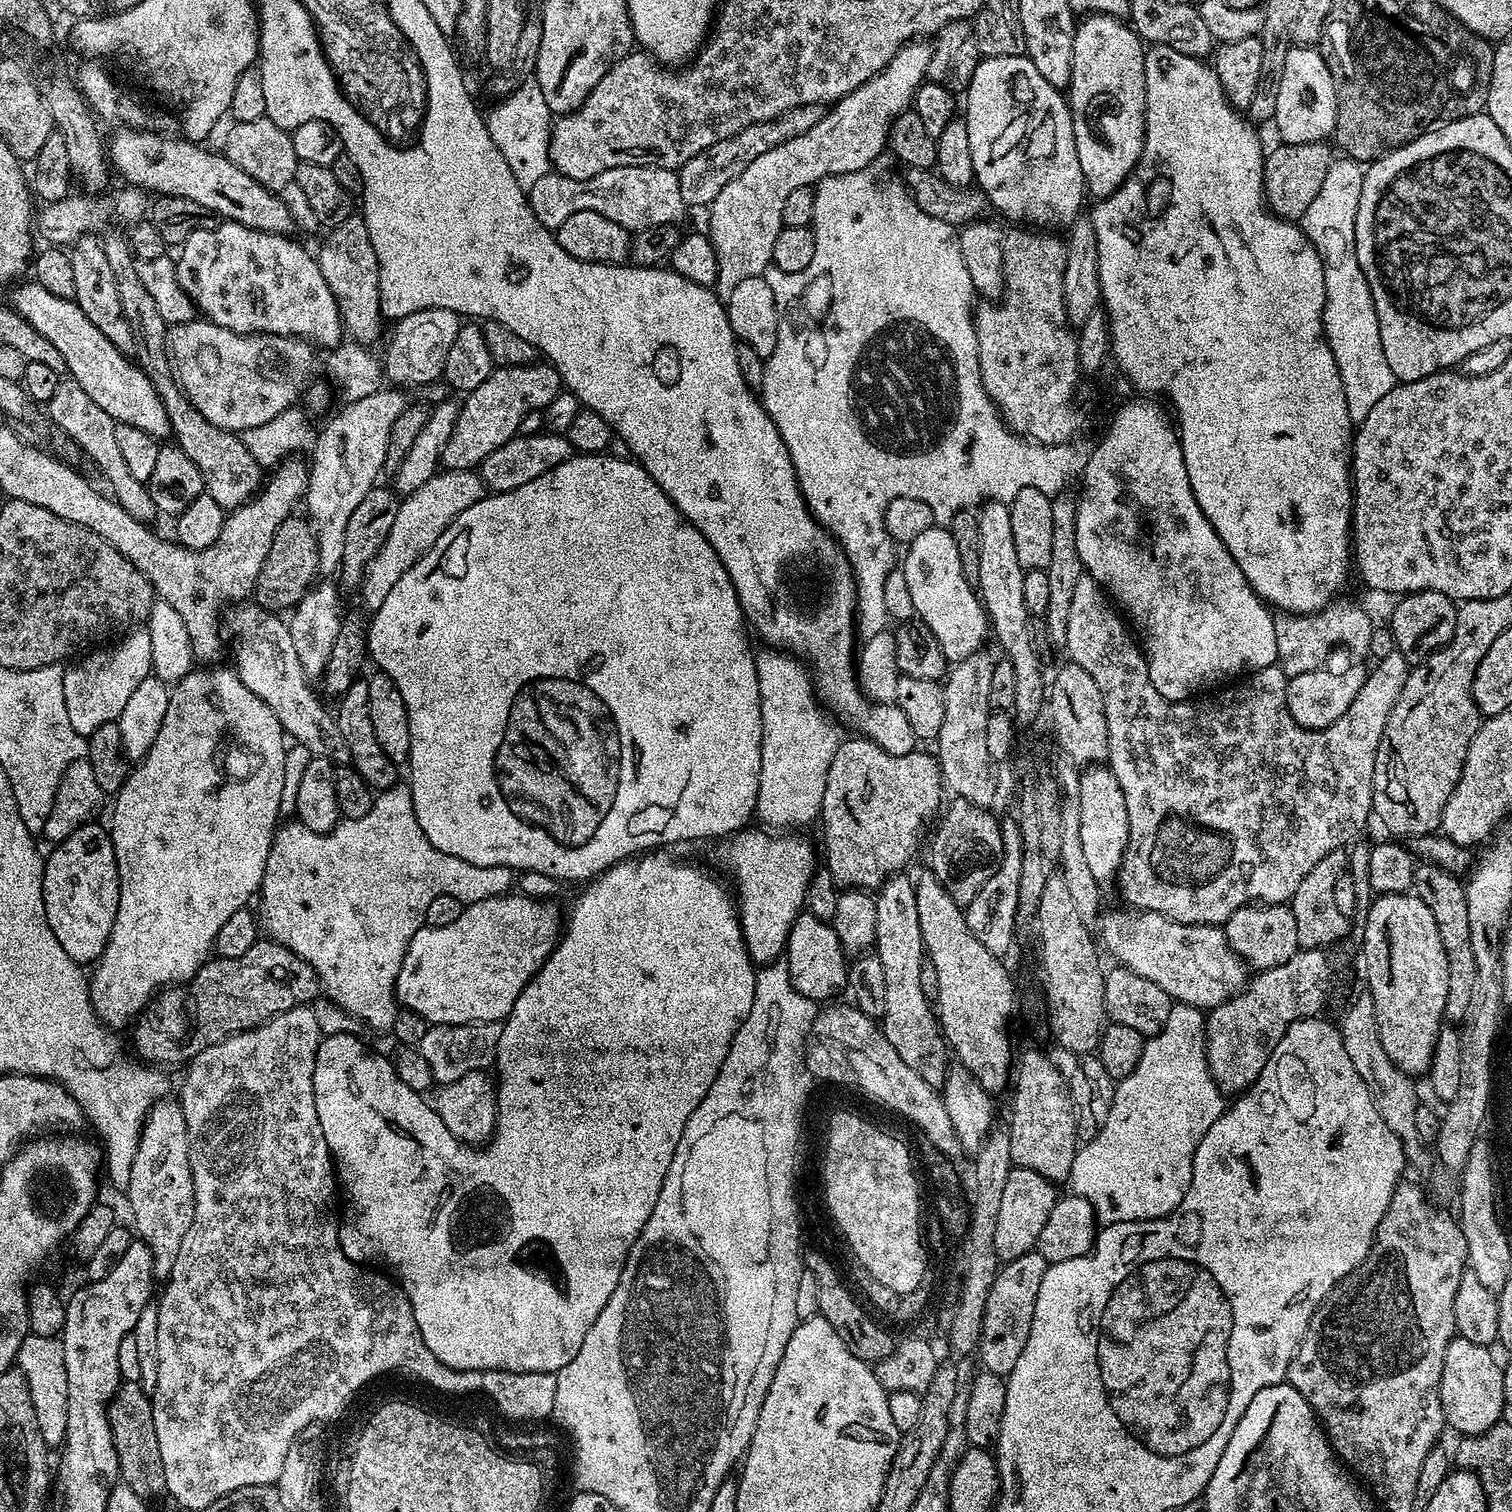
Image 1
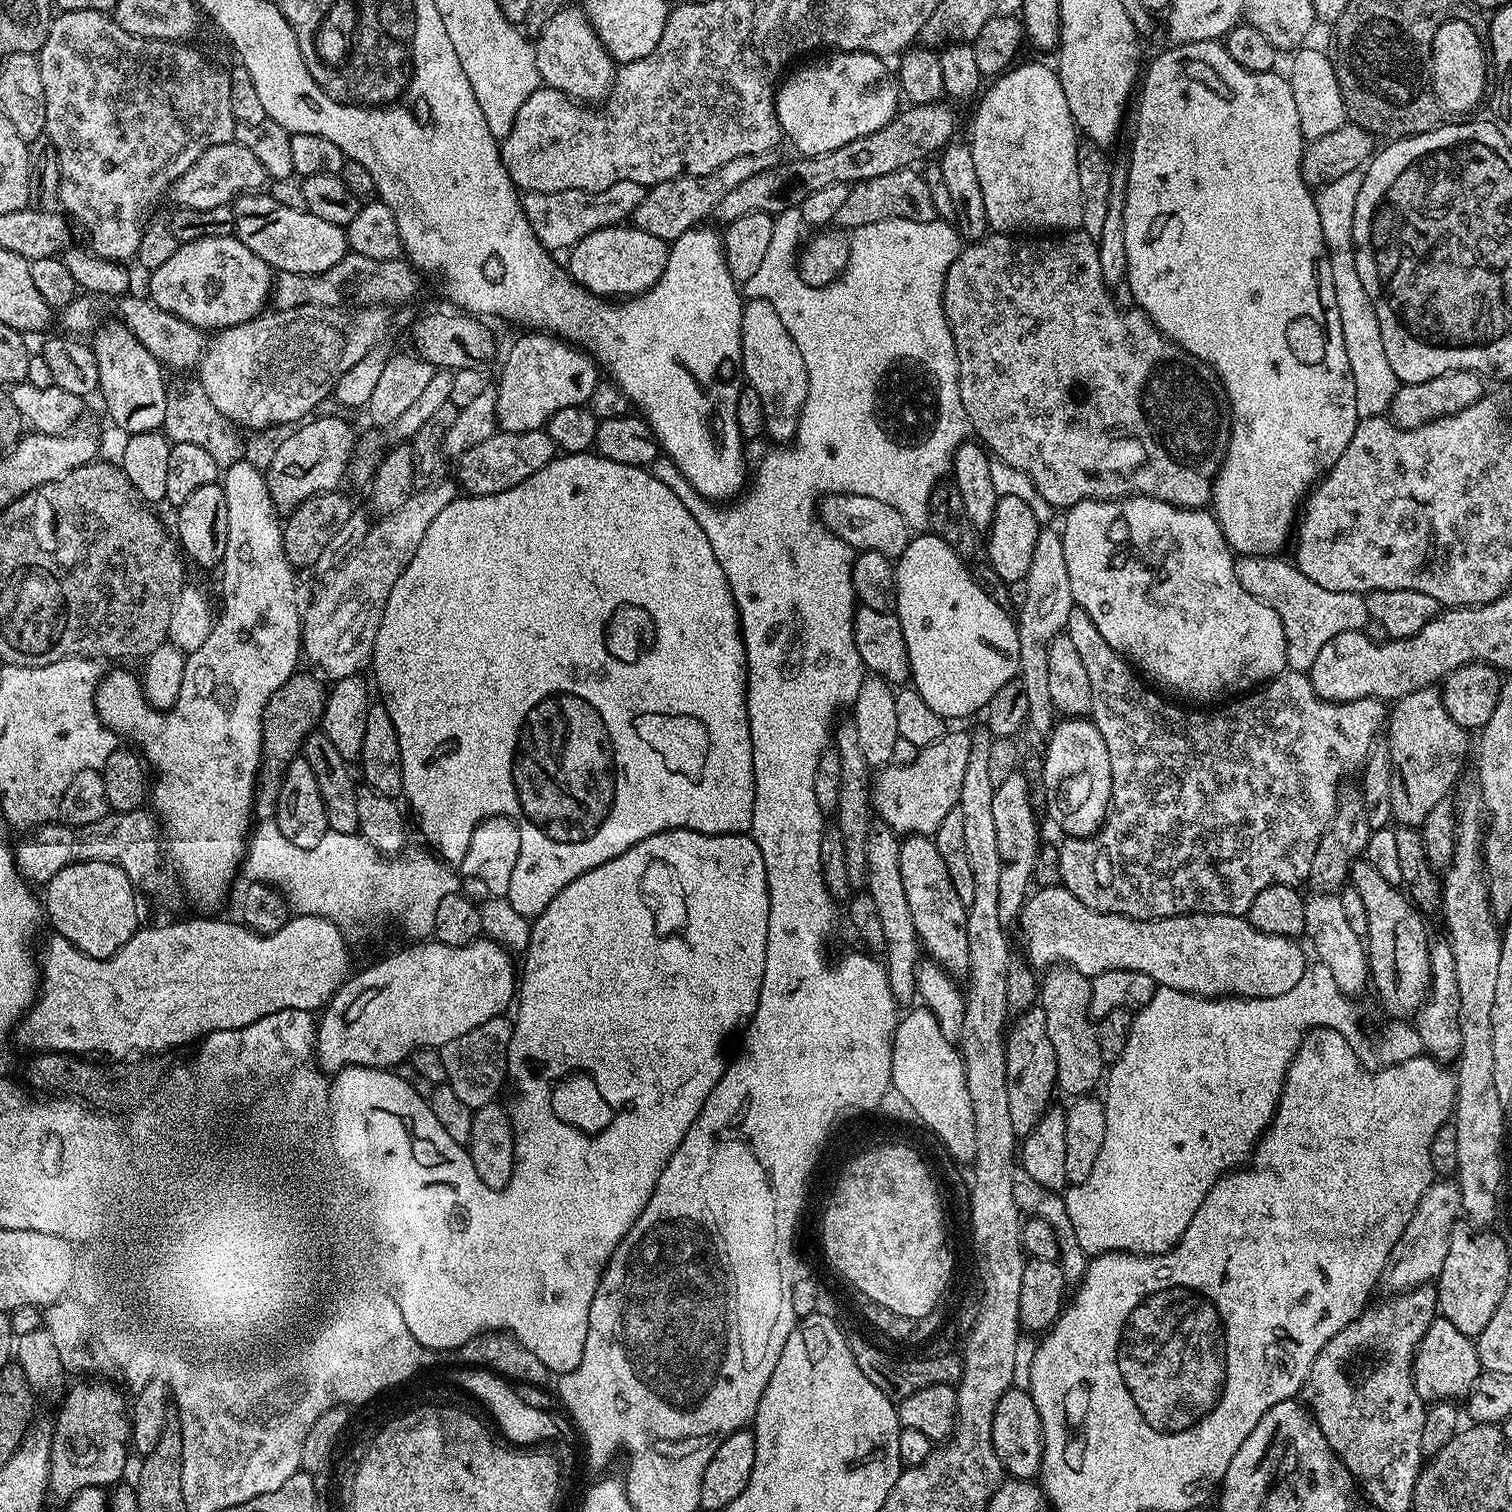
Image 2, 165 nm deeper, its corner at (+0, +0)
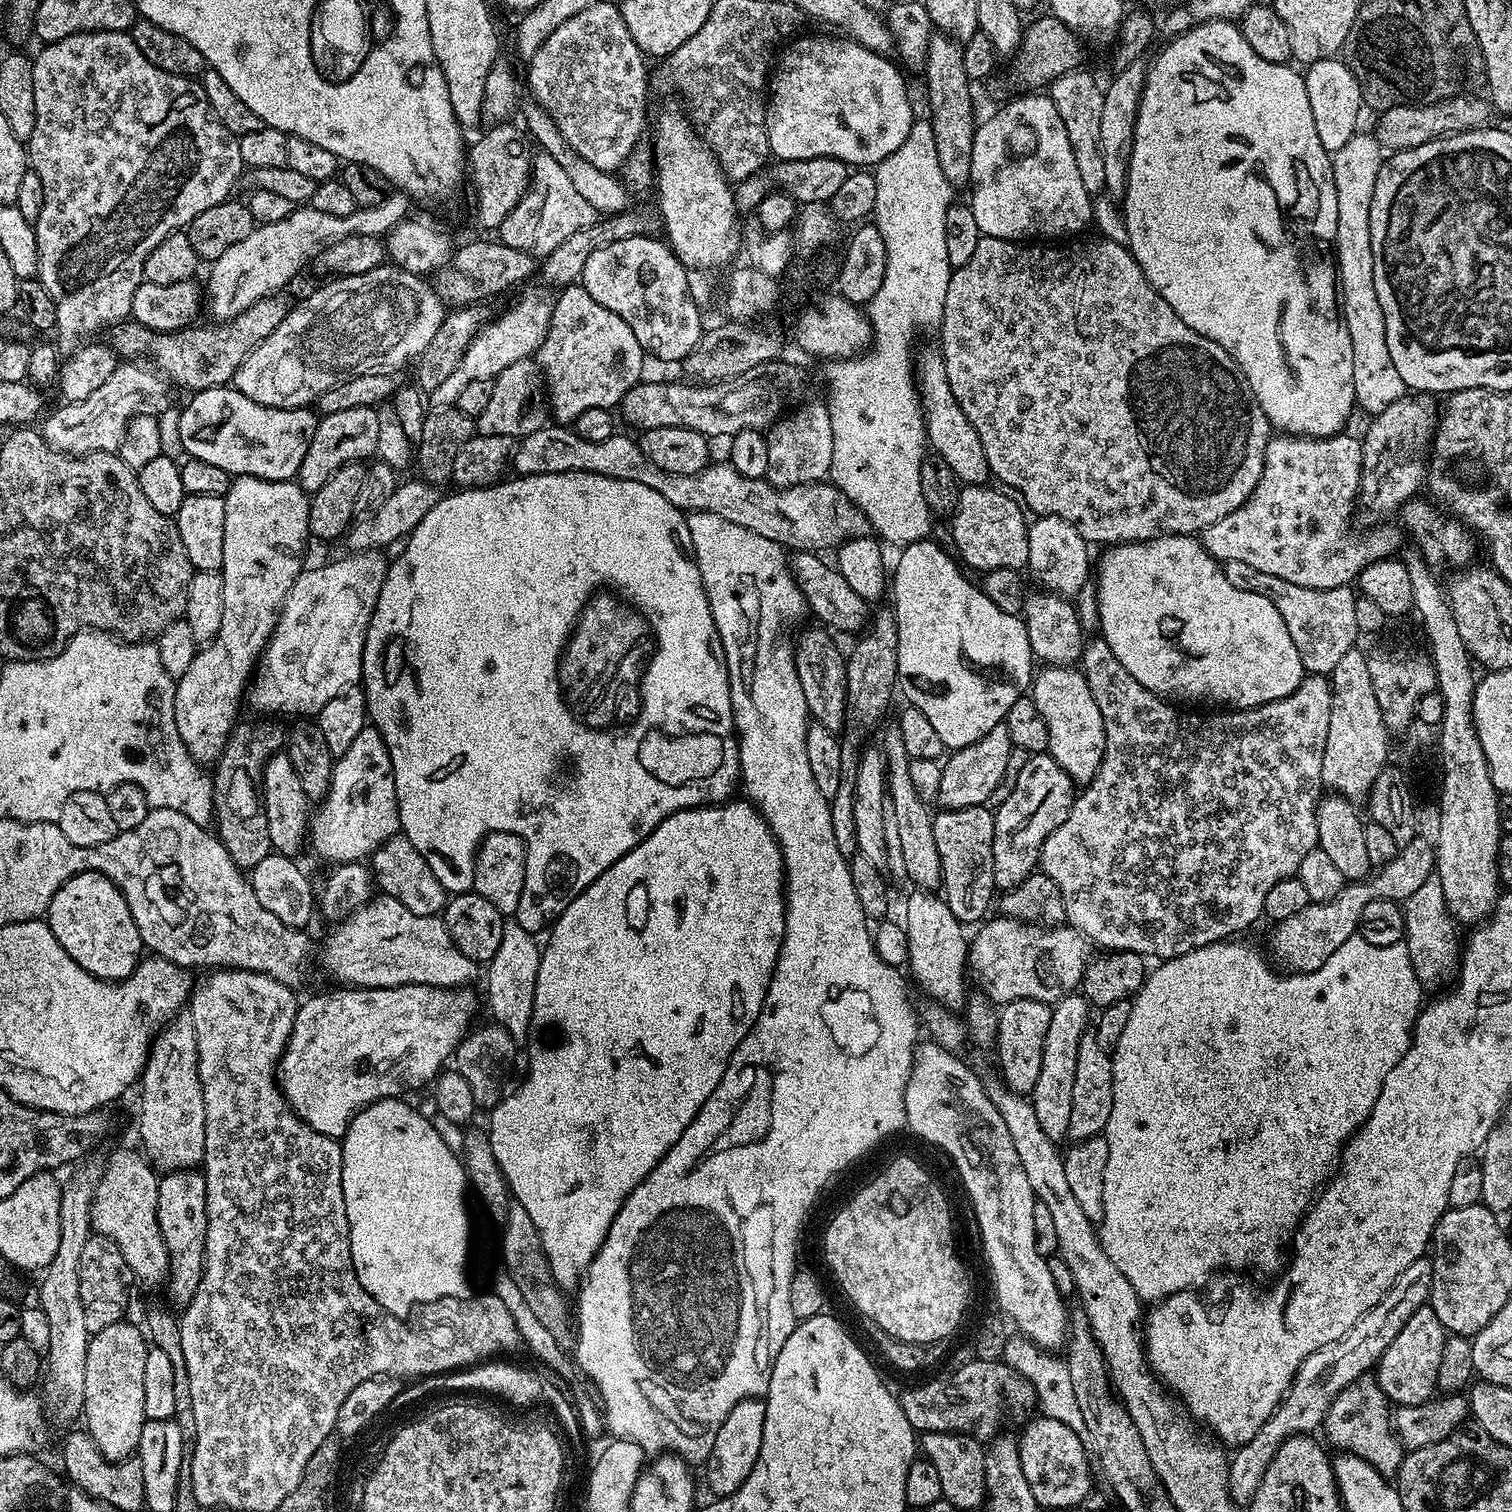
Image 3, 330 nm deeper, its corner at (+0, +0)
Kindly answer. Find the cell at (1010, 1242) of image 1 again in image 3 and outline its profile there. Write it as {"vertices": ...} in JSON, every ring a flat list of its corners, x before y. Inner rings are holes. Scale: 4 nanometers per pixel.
{"vertices":[[1069,994,1052,1005,1050,1027,1042,1046,1042,1070,1038,1074,1038,1083,1030,1093,1034,1114,1046,1134,1046,1138,1060,1142,1067,1137,1070,1126,1070,1105,1074,1099,1074,1069,1078,1062,1080,1035,1089,1031,1090,1005,1083,995]]}

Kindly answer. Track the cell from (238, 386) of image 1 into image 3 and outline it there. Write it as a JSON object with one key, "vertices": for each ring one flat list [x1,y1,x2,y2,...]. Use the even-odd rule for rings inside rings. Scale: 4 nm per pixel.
{"vertices":[[391,262,380,264,366,274,337,275,329,280,332,281,310,293,297,308,296,305,289,307,286,318,278,322,274,334,246,354,242,366,238,366,231,378,231,387,267,408,309,407,341,380,367,372,400,370,403,364,411,365,426,346,430,346,430,338,434,338,446,315,444,301,438,298,423,275]]}

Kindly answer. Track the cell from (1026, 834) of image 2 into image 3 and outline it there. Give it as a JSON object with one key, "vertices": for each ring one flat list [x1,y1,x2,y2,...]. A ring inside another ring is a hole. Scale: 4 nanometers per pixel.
{"vertices":[[1047,752,1029,755,1026,766,1022,766,1018,774,1018,782,1014,782,1010,790,1010,798,994,810,994,882,997,889,1018,886,1018,882,1037,871,1046,838,1050,838,1070,814,1074,799,1072,788,1074,782,1055,758]]}

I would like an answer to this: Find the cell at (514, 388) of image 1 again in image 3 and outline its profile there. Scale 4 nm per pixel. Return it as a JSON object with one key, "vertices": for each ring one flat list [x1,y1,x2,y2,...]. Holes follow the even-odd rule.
{"vertices":[[579,283,569,284,559,295,560,297,555,297,552,306,552,317,550,318,548,333,543,342,541,342,534,359,536,363,540,365,540,371,544,377,548,407,551,415,554,417,555,423,561,426,568,426,576,421,584,410,593,409,595,407,607,408,609,410,615,409,617,405,619,405,621,398,623,398,635,384,641,383,642,377,645,375,643,372,646,353,642,350,642,346,638,346,638,338,634,338,634,330,630,330,630,326,626,322,622,322,622,318,618,318,618,314,614,314,614,310,606,310,606,306,598,306,598,302,594,302,594,298,590,298,590,294,586,294,586,290]]}

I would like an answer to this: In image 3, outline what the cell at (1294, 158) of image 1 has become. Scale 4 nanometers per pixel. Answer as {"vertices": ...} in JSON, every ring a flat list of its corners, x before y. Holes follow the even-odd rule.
{"vertices":[[1457,94,1433,104,1399,104,1390,110,1379,113,1374,129,1376,140,1381,149,1389,153,1400,152,1404,148,1422,146,1431,140,1440,140,1443,136,1454,136,1457,132,1469,132,1483,128,1494,116,1494,109,1487,99]]}

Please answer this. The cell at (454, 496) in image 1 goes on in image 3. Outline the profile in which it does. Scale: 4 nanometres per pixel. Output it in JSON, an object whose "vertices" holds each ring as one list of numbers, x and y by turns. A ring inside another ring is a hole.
{"vertices":[[380,550,353,551,348,555,352,556,332,560,321,568,305,567,284,595,280,617,264,647,262,667,253,675,246,693,247,703,260,711,257,713,285,712,291,718,312,718,330,702,330,698,334,698,334,694,342,694,342,690,361,683,366,634,390,560]]}

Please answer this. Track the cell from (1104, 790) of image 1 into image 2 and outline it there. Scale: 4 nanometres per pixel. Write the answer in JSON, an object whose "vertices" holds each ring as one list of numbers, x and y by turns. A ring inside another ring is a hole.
{"vertices":[[1088,718,1057,719,1046,744,1048,749,1042,755,1042,781,1049,818,1065,832,1065,837,1093,836,1104,825,1112,802,1110,753,1106,751,1102,734,1098,734,1098,726]]}

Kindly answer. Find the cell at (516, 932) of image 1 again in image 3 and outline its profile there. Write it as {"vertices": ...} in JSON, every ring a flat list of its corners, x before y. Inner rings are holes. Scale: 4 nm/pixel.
{"vertices":[[407,984,406,986,394,986,393,988,358,988,355,986,340,986,335,989,337,992,328,992,325,996,312,996,308,1001,301,1003,296,1010,294,1018,294,1030,288,1039,288,1045,278,1065,278,1083,280,1091,288,1099,288,1105,295,1112,302,1122,306,1122,318,1134,326,1134,333,1138,342,1138,348,1133,348,1123,360,1113,366,1106,370,1106,379,1100,391,1100,403,1097,403,1092,416,1092,419,1088,427,1089,440,1075,444,1064,453,1059,460,1041,468,1035,476,1016,476,996,468,986,459,988,435,988,425,984]]}

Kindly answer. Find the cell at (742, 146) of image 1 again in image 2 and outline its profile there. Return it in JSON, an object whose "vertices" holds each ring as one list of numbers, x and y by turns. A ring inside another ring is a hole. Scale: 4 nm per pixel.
{"vertices":[[775,151,734,158,734,162,726,162,726,166,718,166,718,170,710,170,710,174,701,176,676,176,661,184,653,184,647,189,642,202,633,210,631,223,638,230,646,230,646,234,654,234,654,238,662,238,666,242,677,240,690,229,703,225,706,218,713,215,722,198,734,190,746,178,754,178,754,174,762,174,767,168,777,167]]}

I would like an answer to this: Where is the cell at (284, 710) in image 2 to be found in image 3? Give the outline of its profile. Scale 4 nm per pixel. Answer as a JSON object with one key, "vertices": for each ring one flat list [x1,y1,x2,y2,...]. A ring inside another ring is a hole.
{"vertices":[[256,718,260,720,252,720,249,724,244,722,237,723,236,727,228,735,228,741,224,747,224,753,221,754,219,760,215,761,214,769,210,779,212,781,212,801,216,807,214,813,214,832,219,836,220,841,226,846,226,850,230,854,230,858,241,868,241,870,251,870,254,866,258,866,258,862,262,862,262,858,266,858,268,853,273,851,270,842,270,830,266,827,266,814,264,813,264,797,260,794,260,783,262,782,262,774,264,767,270,757,275,752,281,751,286,744,286,732,282,727,271,724,271,719]]}

